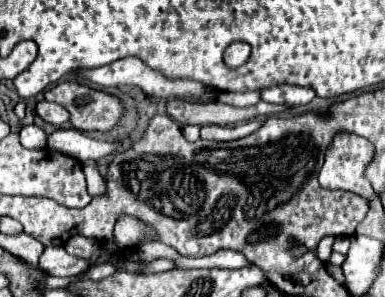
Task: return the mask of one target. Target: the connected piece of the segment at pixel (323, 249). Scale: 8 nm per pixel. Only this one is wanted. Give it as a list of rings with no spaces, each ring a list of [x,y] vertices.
[[[324,237],[322,243],[318,243],[316,255],[318,255],[320,261],[326,261],[326,259],[330,257],[330,253],[332,253],[332,243],[334,243],[334,237]]]

